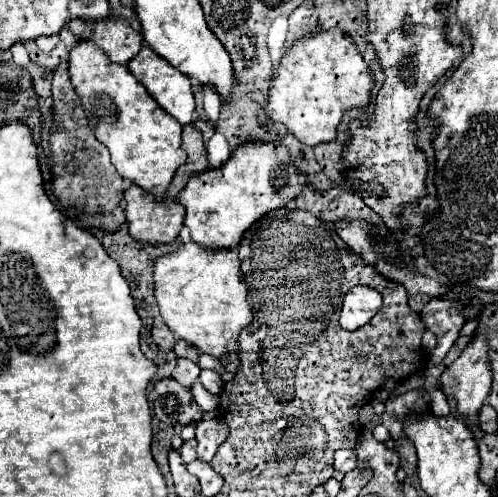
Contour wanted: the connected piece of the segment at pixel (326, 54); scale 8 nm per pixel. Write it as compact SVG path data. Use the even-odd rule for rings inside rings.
M321 30L301 36L291 50L281 58L275 74L269 78L269 94L267 94L267 116L273 122L281 122L287 130L303 144L317 146L321 142L331 142L337 136L337 126L345 110L353 106L367 106L371 90L375 86L373 72L365 64L363 56L357 50L357 44L351 36L345 36L341 30Z

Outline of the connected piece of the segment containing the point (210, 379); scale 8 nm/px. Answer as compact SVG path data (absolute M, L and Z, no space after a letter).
M201 370L199 380L201 380L201 384L205 386L205 390L209 390L211 394L221 394L221 390L223 390L223 380L221 380L219 372L215 372L215 370Z

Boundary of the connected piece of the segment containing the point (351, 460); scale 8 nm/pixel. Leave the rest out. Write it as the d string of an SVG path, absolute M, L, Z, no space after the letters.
M337 450L335 452L335 470L349 472L357 466L357 452L355 450Z

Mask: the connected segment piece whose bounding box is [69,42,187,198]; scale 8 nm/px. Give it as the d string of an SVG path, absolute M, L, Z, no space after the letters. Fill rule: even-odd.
M79 42L71 50L69 74L71 74L71 82L75 86L75 92L83 102L83 110L87 112L89 124L93 126L97 140L103 146L107 146L107 150L111 154L111 162L117 168L119 176L129 178L133 184L139 184L141 188L145 188L145 192L151 192L157 198L161 198L167 192L173 174L187 158L185 150L181 148L181 124L175 118L171 118L151 98L147 88L143 88L143 84L139 84L139 80L129 72L129 68L125 64L113 64L107 58L107 54L93 42Z

